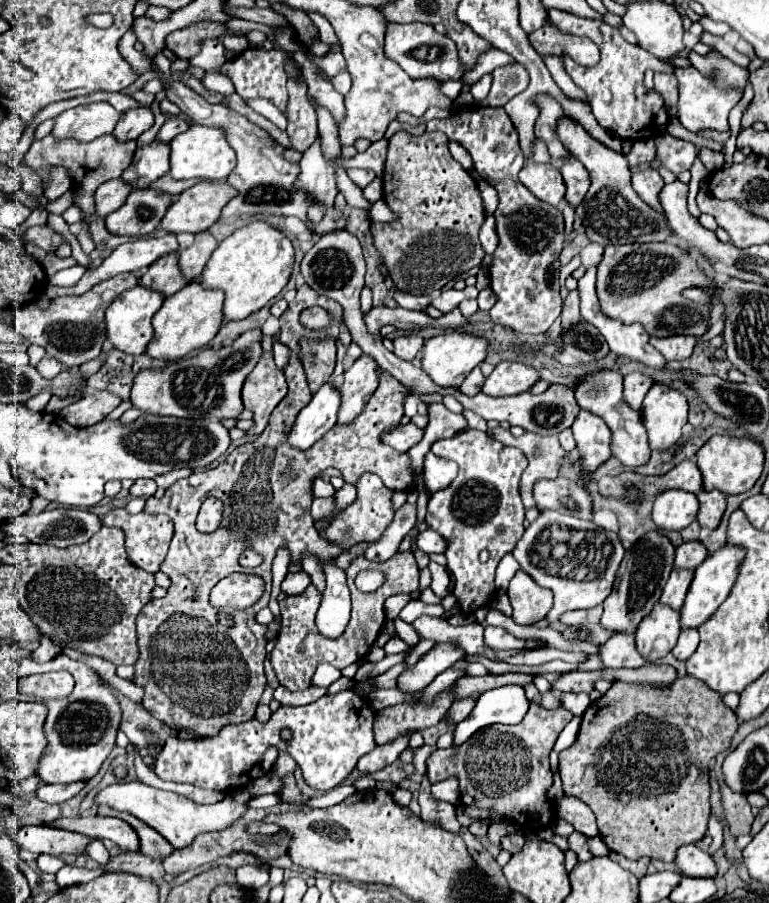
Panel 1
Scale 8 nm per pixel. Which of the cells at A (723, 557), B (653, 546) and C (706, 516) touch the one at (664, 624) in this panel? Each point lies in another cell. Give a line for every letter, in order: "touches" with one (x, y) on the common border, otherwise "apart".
A: touches (680, 619)
B: touches (645, 615)
C: apart

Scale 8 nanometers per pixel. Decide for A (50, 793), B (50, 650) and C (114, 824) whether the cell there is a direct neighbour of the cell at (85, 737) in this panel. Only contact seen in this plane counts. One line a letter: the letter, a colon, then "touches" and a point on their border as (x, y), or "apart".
A: touches (64, 783)
B: touches (45, 660)
C: apart

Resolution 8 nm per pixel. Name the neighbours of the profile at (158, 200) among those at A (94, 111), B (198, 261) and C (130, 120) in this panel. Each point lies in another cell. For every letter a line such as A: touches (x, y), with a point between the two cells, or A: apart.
A: apart
B: apart
C: apart

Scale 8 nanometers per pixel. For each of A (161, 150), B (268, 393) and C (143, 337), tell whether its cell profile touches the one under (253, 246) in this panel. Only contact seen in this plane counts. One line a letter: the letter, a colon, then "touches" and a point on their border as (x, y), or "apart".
A: apart
B: apart
C: apart

